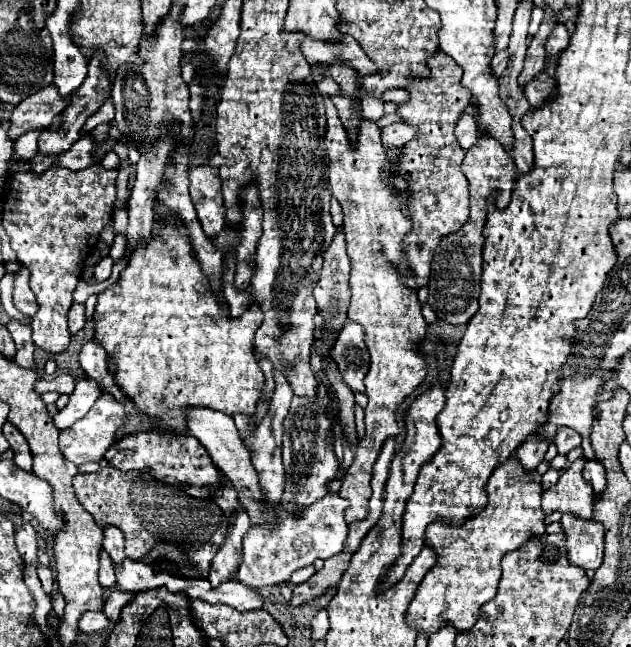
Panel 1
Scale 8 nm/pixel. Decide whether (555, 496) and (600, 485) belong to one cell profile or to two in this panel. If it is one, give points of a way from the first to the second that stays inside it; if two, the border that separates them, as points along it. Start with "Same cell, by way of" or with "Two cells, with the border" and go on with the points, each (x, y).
Two cells, with the border (586, 459), (583, 468), (583, 478), (589, 481), (589, 484), (594, 488), (595, 494)

